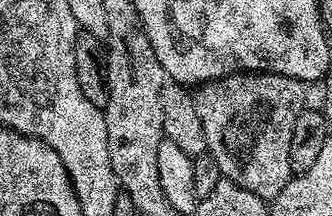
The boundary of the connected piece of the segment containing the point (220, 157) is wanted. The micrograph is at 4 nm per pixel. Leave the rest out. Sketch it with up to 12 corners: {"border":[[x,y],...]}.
{"border":[[227,74],[195,91],[221,179],[265,200],[294,176],[305,83]]}

